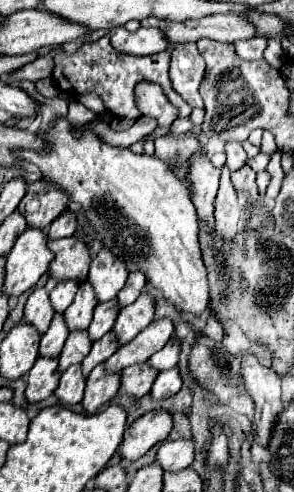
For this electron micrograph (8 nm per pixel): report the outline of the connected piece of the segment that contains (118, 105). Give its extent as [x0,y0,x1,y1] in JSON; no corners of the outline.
[53,37,191,119]

